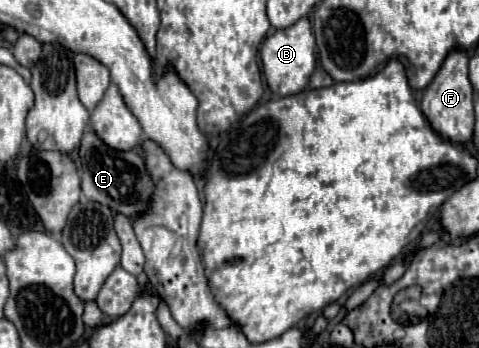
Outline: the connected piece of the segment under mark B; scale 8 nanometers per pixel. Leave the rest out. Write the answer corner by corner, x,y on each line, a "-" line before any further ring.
299,18
293,26
269,34
261,44
261,62
263,62
267,84
275,96
289,96
289,94
303,92
317,64
317,46
311,34
309,18

